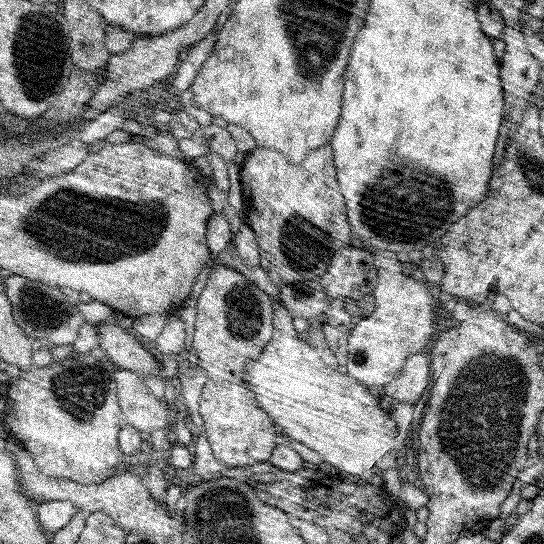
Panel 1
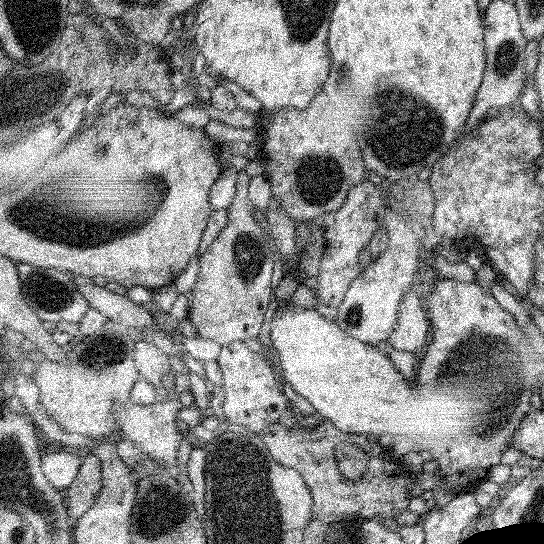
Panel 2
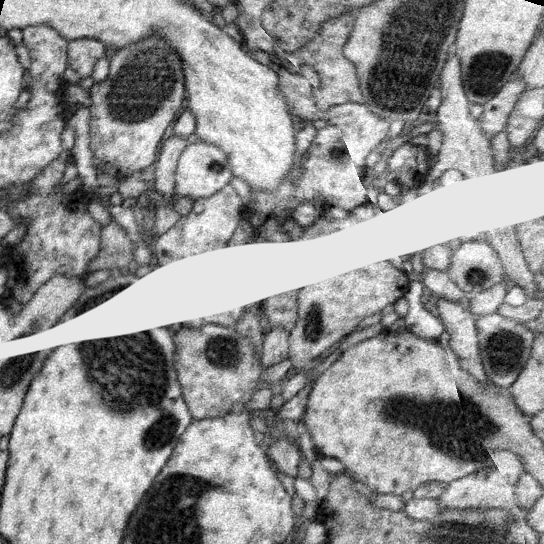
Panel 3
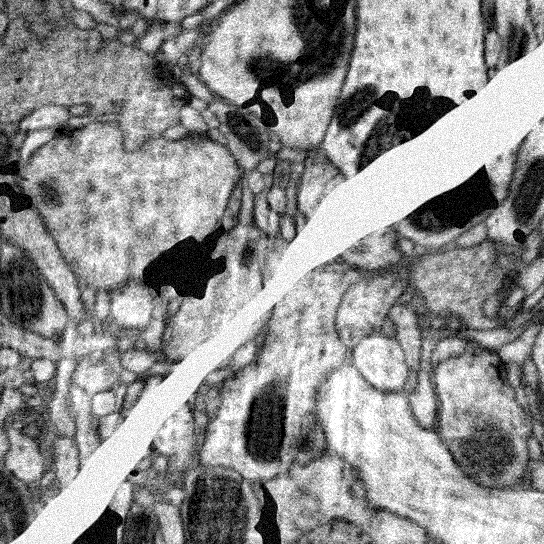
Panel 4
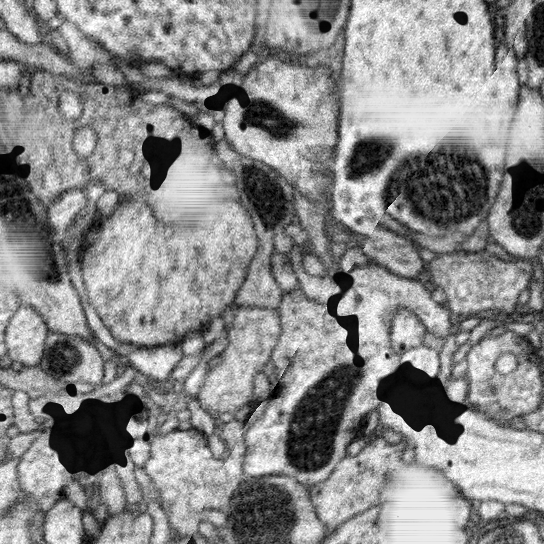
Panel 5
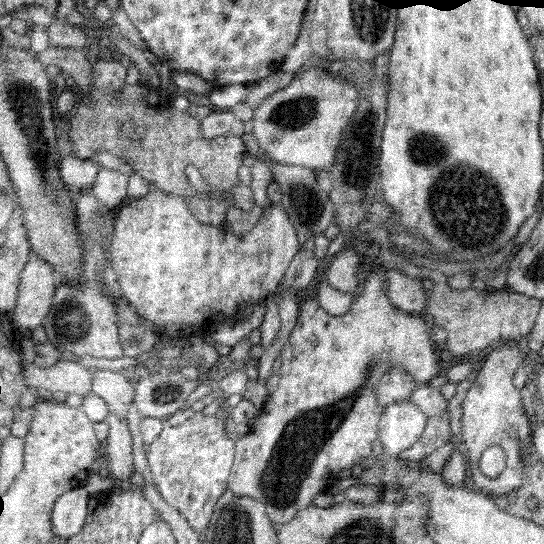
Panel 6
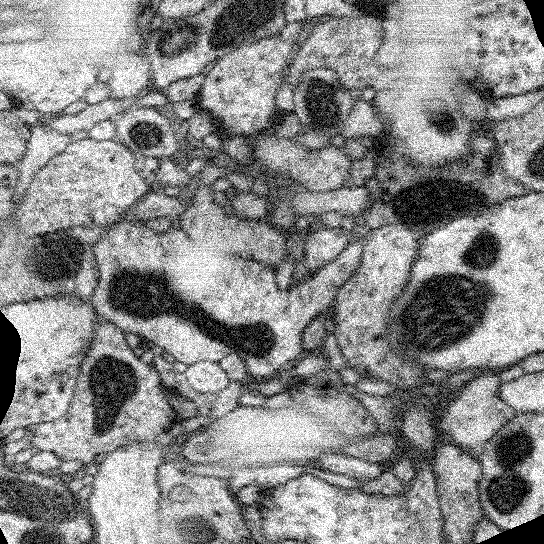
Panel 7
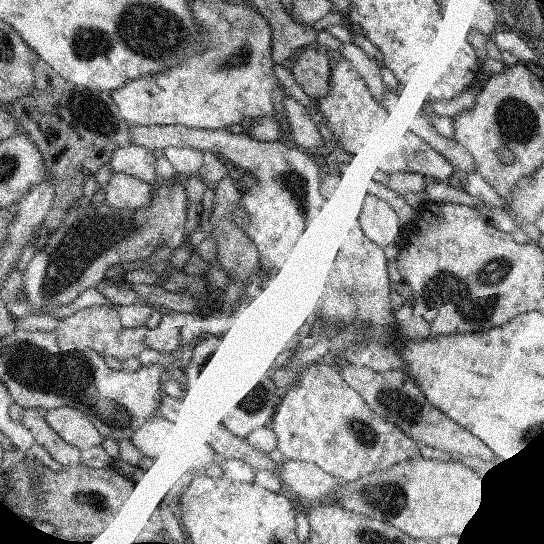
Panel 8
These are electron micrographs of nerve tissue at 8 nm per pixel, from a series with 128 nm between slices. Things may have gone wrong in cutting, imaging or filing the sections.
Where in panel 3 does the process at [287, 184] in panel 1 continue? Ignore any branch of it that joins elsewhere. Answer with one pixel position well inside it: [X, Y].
[216, 370]

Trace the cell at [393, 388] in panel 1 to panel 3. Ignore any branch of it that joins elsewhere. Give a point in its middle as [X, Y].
[167, 156]

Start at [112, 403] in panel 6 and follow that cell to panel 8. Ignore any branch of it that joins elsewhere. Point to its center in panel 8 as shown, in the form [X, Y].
[160, 436]

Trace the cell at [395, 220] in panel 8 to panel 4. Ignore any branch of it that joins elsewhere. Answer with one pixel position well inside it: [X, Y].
[383, 361]

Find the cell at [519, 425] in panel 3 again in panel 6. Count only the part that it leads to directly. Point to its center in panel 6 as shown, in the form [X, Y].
[189, 279]

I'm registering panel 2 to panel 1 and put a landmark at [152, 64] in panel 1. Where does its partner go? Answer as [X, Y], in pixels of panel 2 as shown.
[146, 28]

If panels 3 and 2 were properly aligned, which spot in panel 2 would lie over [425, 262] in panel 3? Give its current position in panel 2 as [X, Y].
[163, 342]

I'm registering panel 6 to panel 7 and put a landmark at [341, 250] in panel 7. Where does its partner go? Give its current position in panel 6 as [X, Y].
[360, 250]

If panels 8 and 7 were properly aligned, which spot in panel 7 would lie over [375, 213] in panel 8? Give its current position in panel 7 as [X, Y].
[210, 381]

